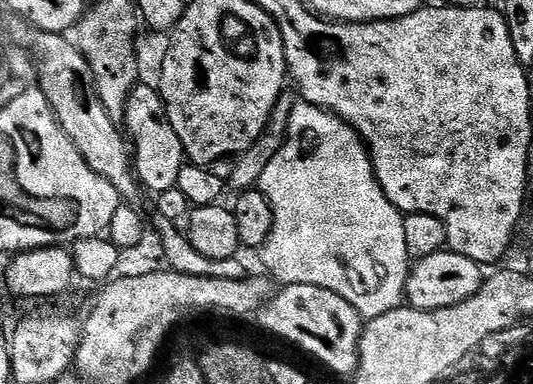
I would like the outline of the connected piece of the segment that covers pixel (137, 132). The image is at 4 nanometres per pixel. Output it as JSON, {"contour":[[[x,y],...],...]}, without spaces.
{"contour":[[[145,82],[134,87],[126,103],[124,128],[132,145],[132,164],[143,189],[150,191],[151,188],[151,193],[157,194],[177,188],[180,170],[184,163],[184,153],[176,130],[172,130],[172,122],[166,113],[162,93],[157,87],[150,85],[149,88]]]}

